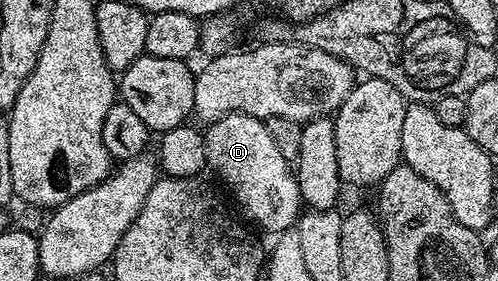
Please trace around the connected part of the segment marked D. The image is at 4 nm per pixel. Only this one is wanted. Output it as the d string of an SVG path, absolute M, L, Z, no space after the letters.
M228 111L206 128L207 166L223 178L239 207L259 227L282 233L294 228L301 214L299 180L296 172L281 157L264 120Z

